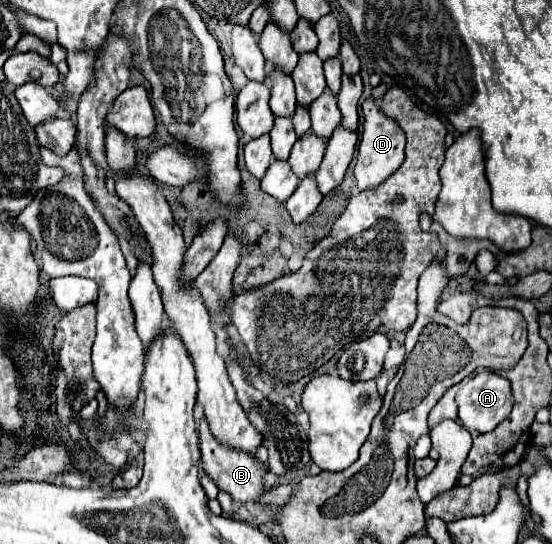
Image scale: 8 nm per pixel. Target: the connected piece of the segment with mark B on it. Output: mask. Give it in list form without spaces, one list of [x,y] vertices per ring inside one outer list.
[[[204,416],[200,418],[200,454],[202,454],[204,472],[214,480],[214,484],[220,490],[228,492],[234,502],[240,502],[240,504],[260,502],[260,498],[266,492],[264,476],[268,472],[268,464],[262,464],[258,458],[254,458],[252,454],[248,454],[244,450],[230,448],[228,444],[222,444],[220,440],[216,440],[214,434],[210,432],[208,420]]]

